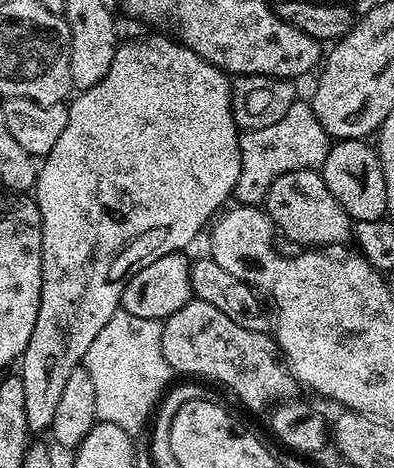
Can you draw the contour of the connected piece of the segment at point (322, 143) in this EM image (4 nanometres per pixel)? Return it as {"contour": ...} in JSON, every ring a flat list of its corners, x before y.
{"contour":[[297,99,275,122,275,126,263,126,263,130,251,130,241,132,241,169,239,170,239,182,235,200,241,206,257,206,264,201,267,190,279,174,287,174,295,170,304,168,320,169,324,164,329,149,331,147,331,137,327,130,315,118,312,103,304,99]]}

